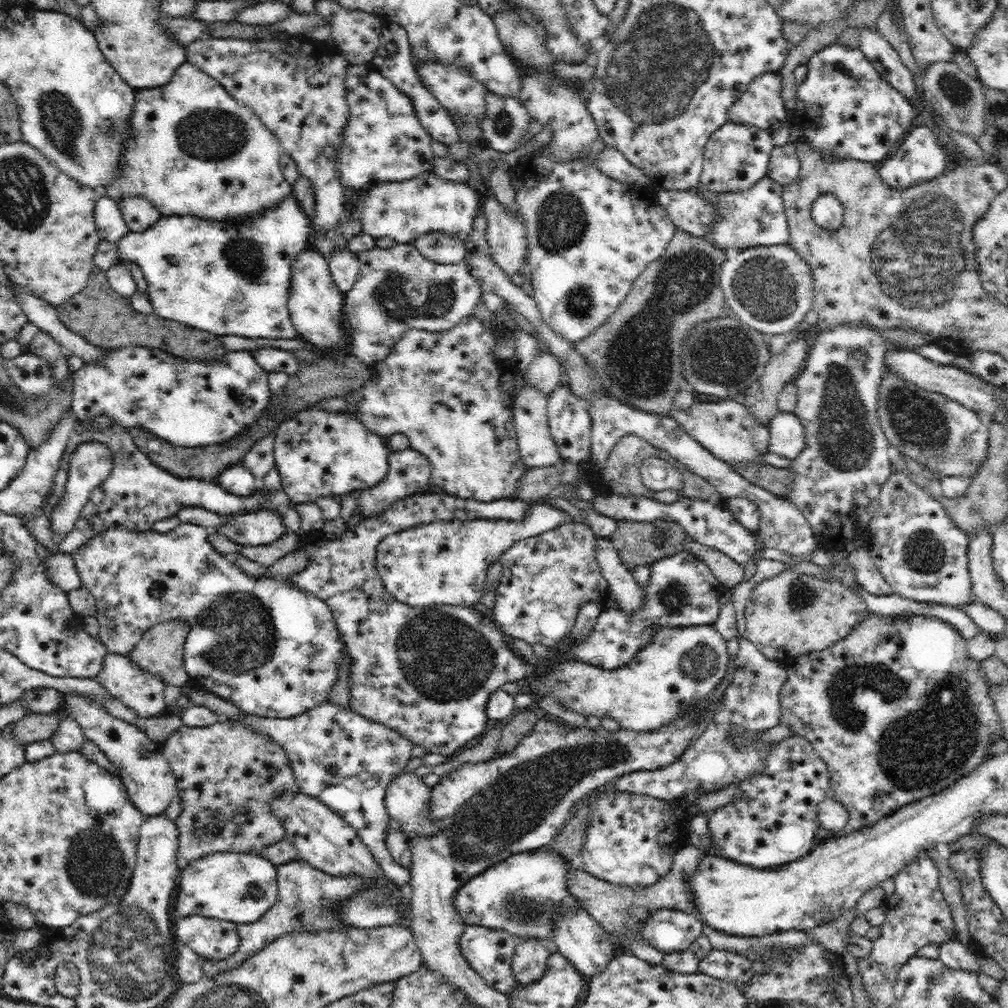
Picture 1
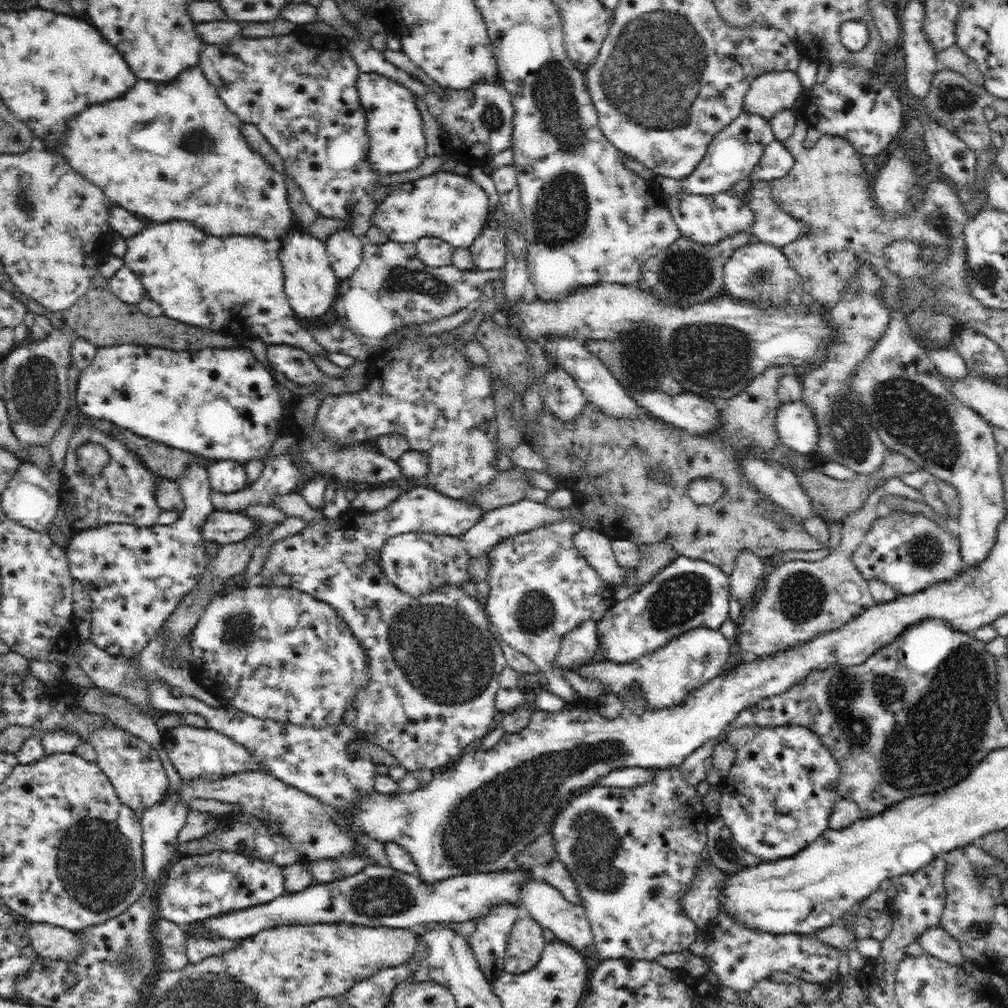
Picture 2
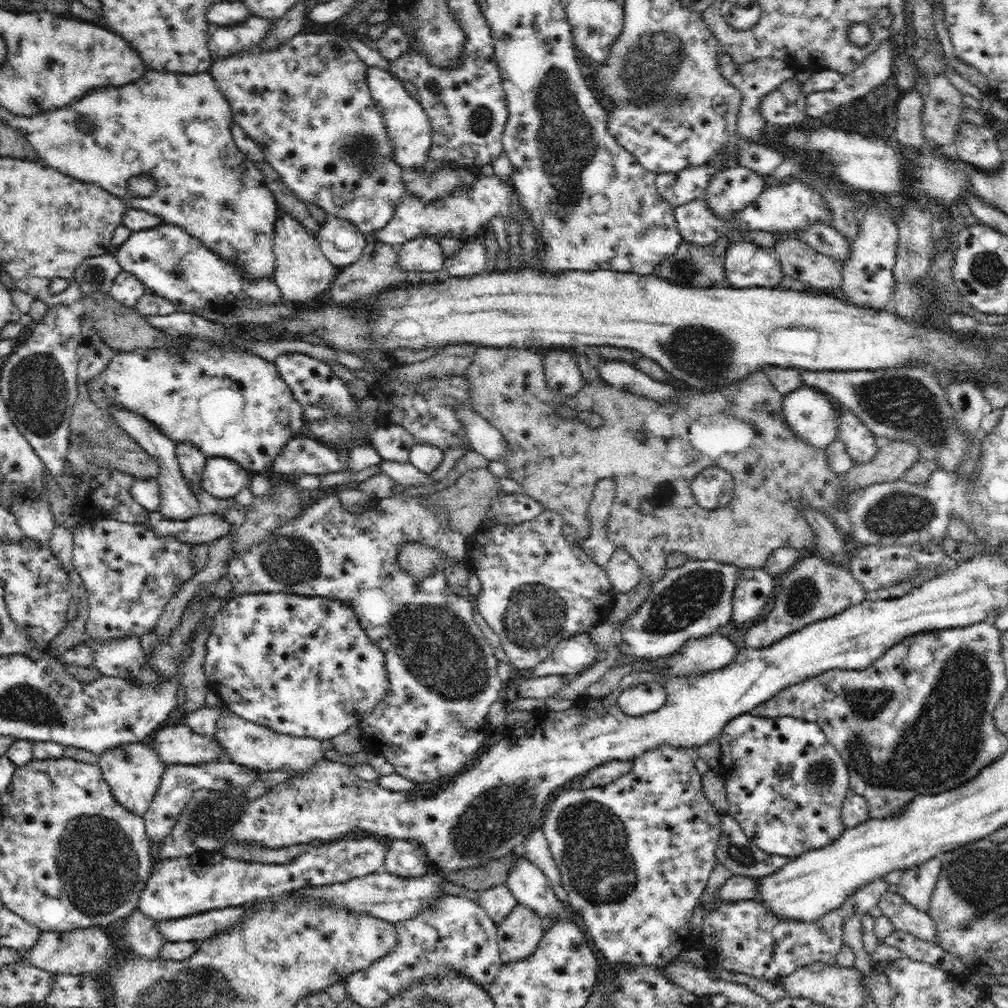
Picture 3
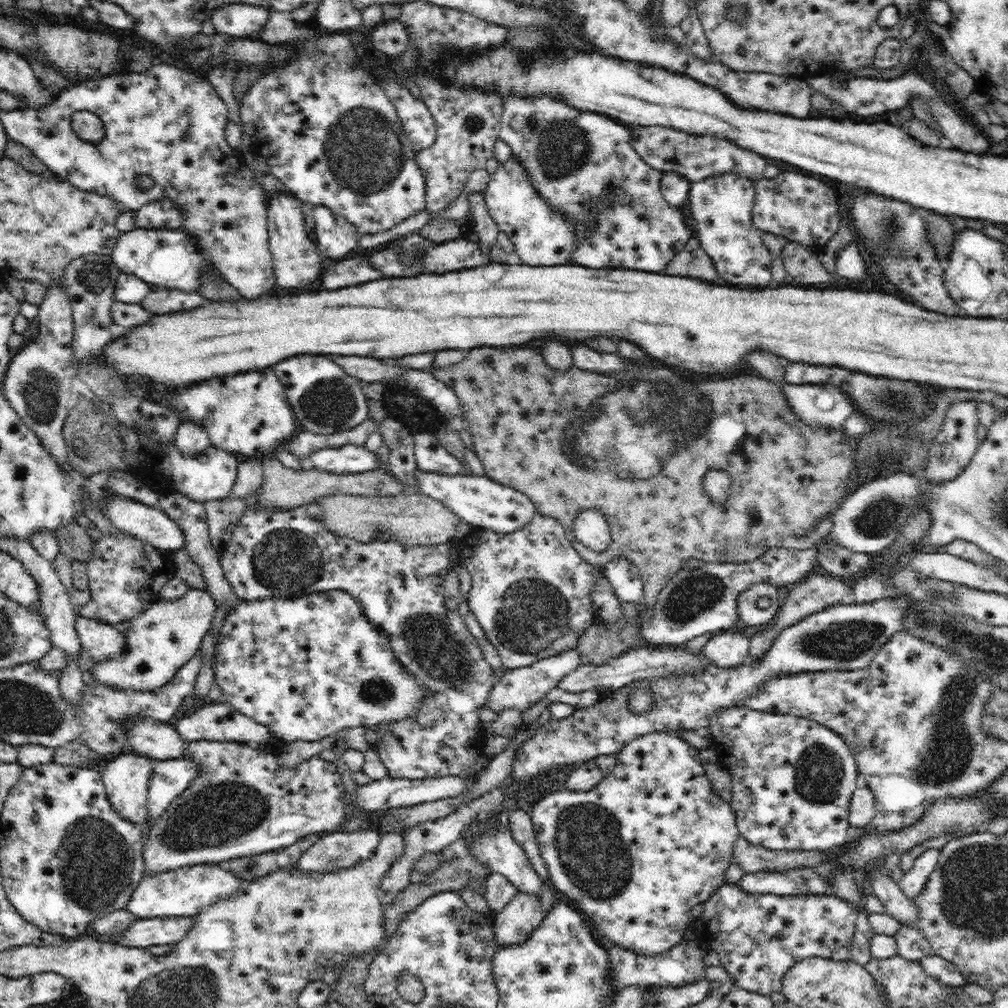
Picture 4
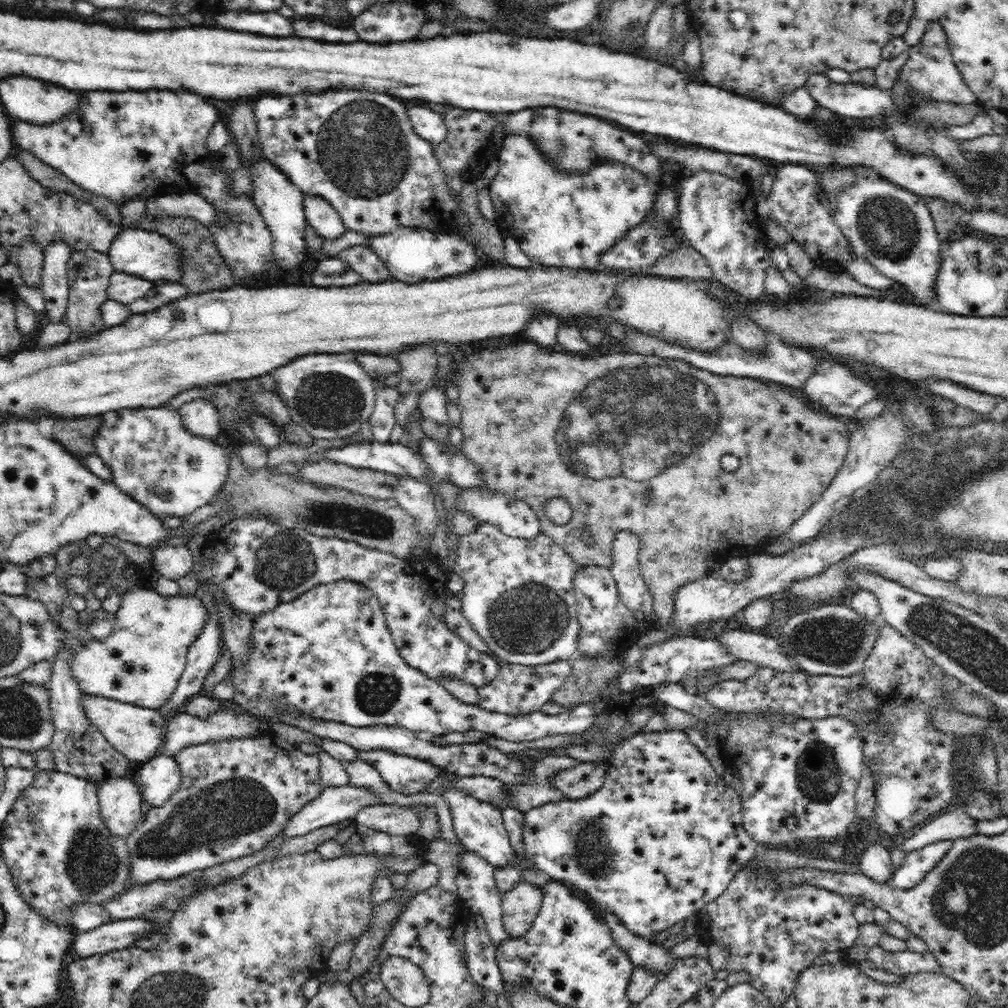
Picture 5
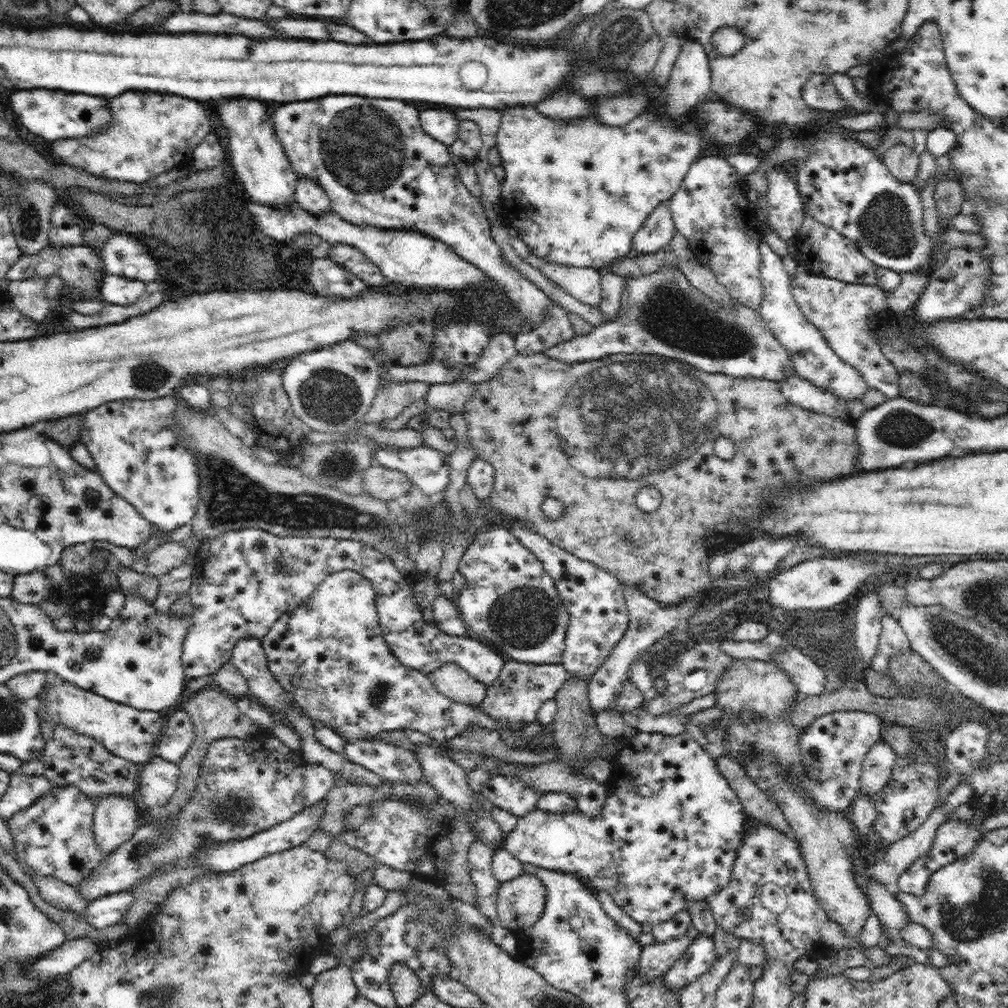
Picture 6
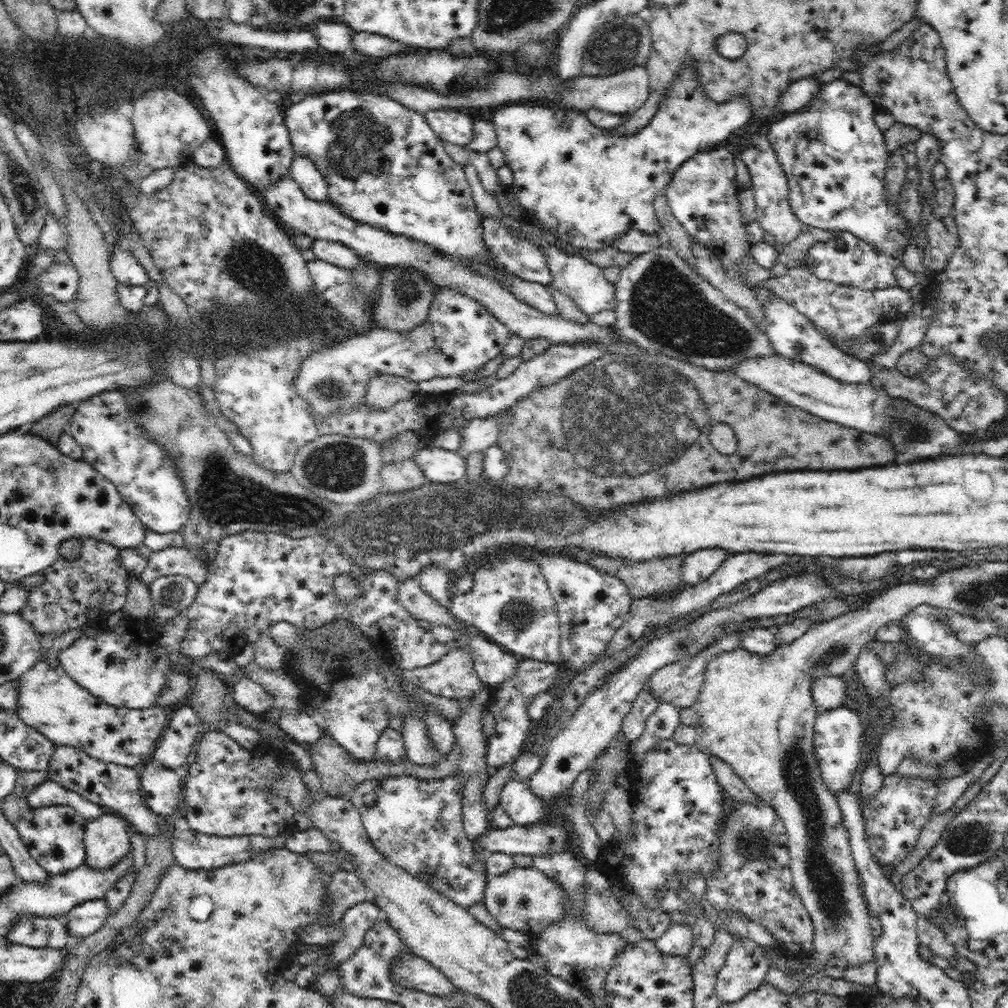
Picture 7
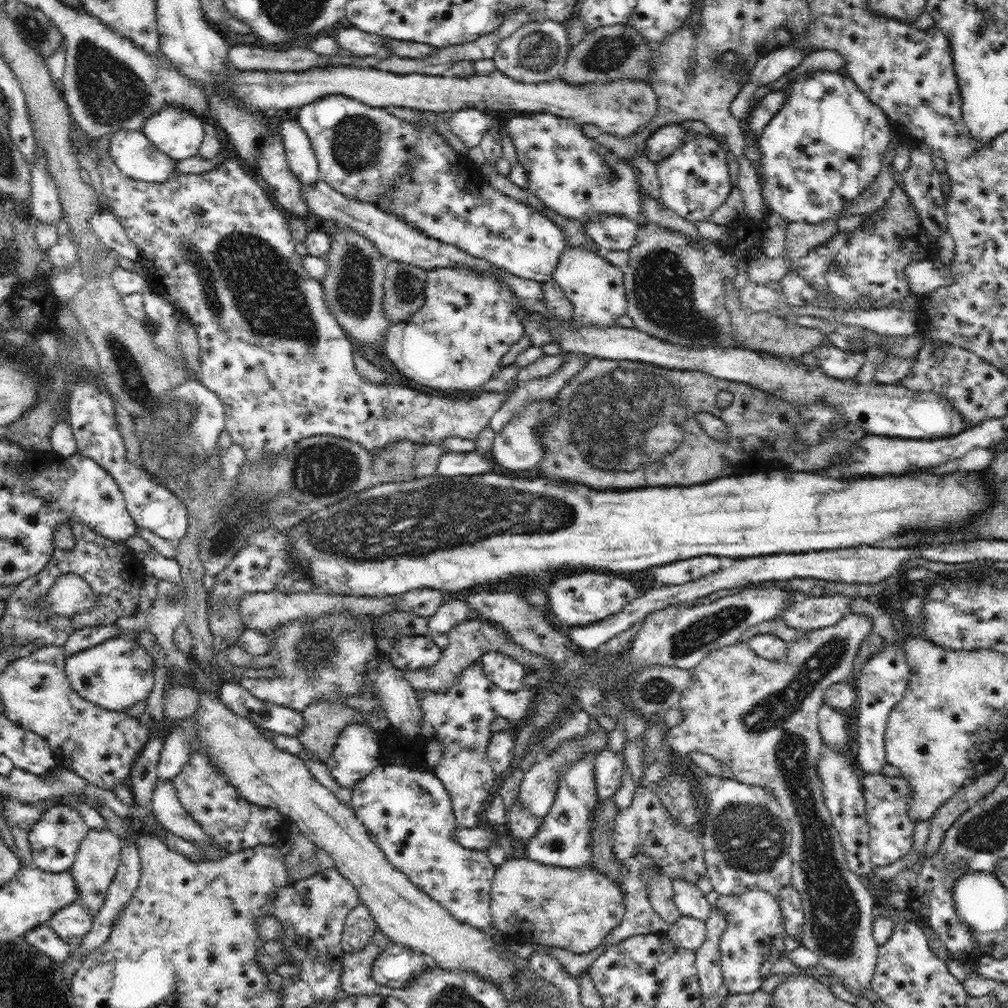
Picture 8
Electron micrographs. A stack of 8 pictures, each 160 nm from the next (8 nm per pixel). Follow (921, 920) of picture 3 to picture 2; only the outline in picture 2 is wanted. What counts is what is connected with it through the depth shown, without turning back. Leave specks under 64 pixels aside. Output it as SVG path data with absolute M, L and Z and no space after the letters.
M940 926L926 927L917 941L926 953L950 965L962 966L965 960L959 942Z

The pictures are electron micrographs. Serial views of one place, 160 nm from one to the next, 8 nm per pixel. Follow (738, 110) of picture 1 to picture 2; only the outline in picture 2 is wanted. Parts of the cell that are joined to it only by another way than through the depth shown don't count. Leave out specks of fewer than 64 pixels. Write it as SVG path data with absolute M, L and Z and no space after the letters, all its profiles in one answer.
M770 71L752 80L742 110L760 114L771 121L780 109L792 109L798 94L803 94L802 82L792 71Z

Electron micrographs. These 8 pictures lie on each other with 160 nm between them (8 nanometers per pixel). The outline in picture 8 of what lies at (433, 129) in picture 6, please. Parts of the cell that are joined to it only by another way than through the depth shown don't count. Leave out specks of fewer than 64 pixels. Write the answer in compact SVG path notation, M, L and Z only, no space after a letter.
M477 108L460 109L448 115L447 123L454 134L471 149L479 146L482 136L490 130L499 130L500 126L494 116L487 110Z

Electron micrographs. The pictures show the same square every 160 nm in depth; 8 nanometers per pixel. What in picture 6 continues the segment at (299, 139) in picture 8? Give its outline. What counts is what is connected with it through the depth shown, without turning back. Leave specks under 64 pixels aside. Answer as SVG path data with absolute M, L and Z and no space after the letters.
M306 177L297 178L295 202L313 216L322 216L331 209L326 191L317 182Z

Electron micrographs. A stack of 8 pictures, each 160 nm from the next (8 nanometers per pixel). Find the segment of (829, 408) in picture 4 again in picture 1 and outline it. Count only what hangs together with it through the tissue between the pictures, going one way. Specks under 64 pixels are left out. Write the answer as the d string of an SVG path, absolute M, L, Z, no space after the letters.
M778 411L769 422L768 450L776 456L794 460L806 442L804 427L794 412Z

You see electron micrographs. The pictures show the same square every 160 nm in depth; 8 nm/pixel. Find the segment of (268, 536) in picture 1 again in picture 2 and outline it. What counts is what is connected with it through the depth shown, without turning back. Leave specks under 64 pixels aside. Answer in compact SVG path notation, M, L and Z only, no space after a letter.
M215 510L211 512L202 524L200 532L204 540L225 545L239 543L257 533L258 520L245 515L244 512Z

